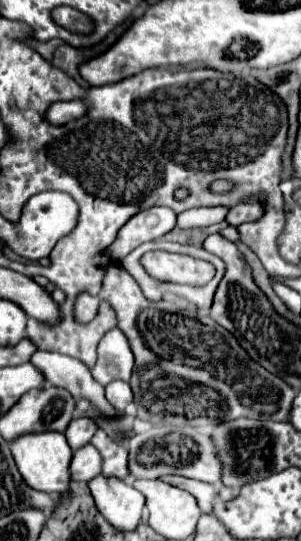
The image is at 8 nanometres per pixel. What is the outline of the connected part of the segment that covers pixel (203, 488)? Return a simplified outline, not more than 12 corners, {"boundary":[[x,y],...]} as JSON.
{"boundary":[[162,477],[166,483],[192,493],[202,513],[212,513],[218,489],[208,483]]}

